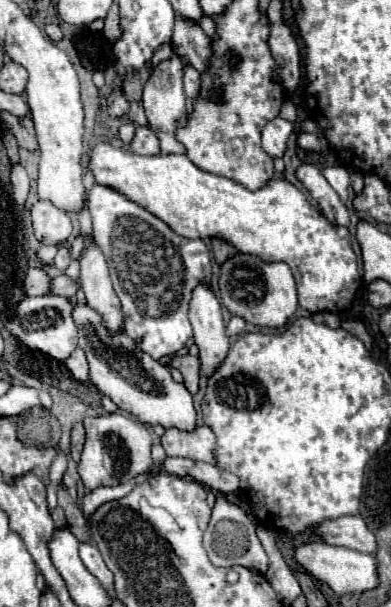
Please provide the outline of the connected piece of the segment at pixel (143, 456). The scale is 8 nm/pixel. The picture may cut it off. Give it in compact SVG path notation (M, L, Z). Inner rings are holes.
M104 414L84 420L86 444L78 464L80 478L88 490L98 486L118 486L146 472L152 466L150 430L130 414Z

